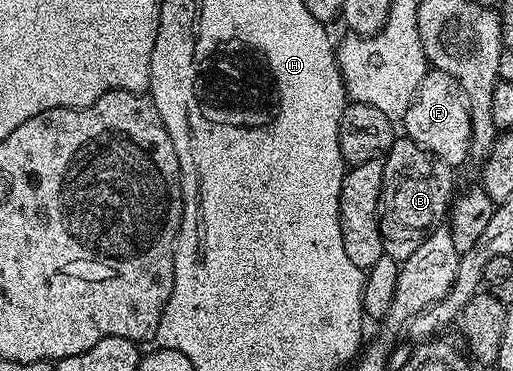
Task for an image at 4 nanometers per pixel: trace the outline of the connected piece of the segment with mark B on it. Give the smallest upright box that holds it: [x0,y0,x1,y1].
[378,138,455,262]

